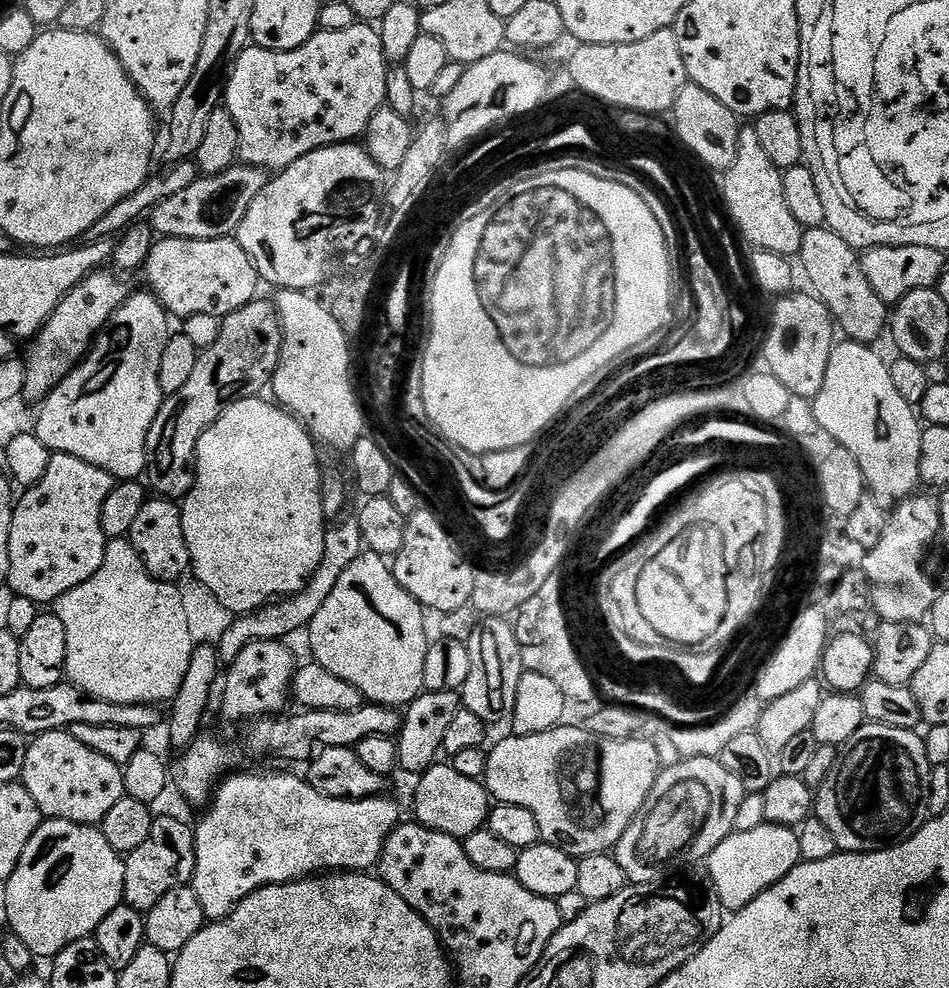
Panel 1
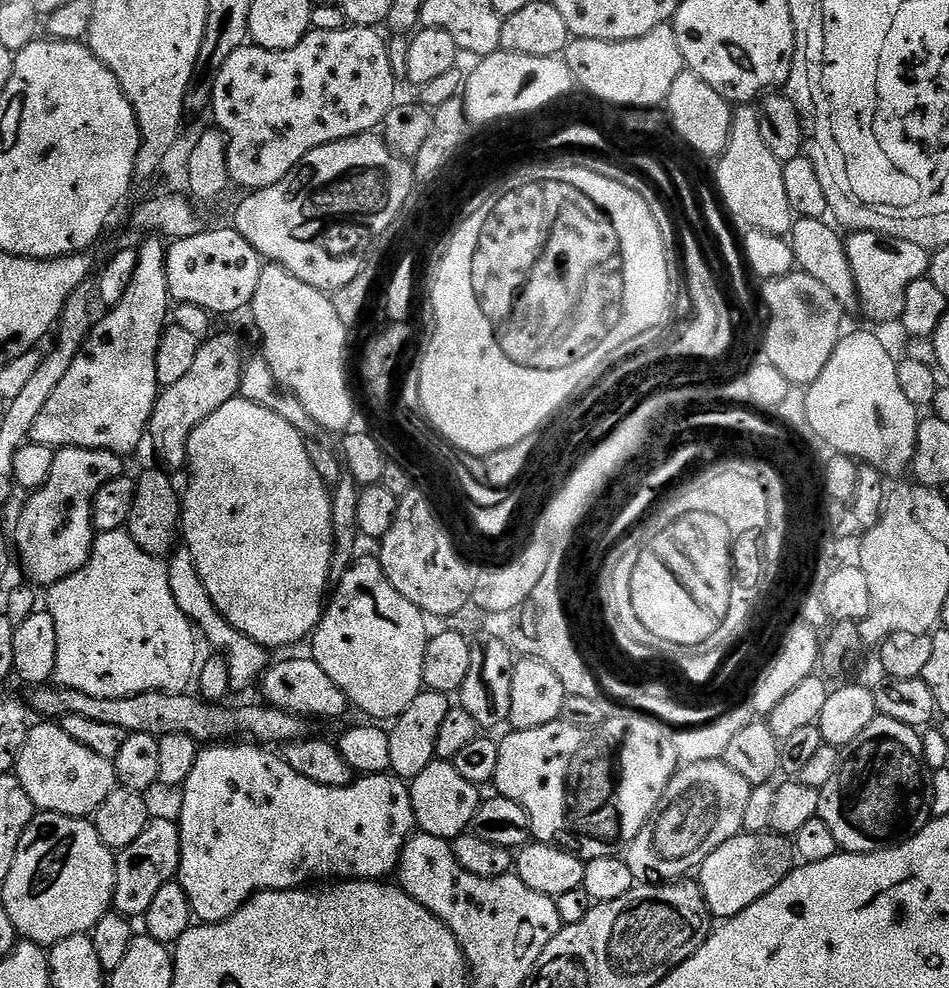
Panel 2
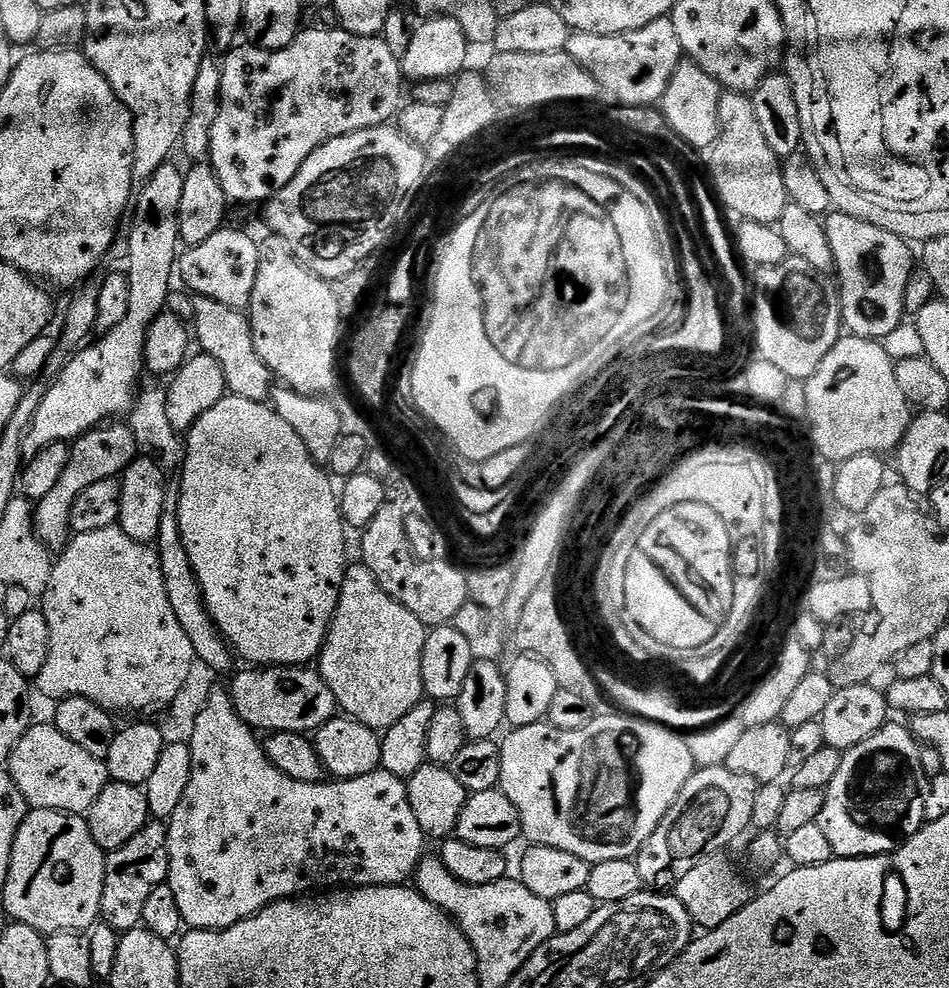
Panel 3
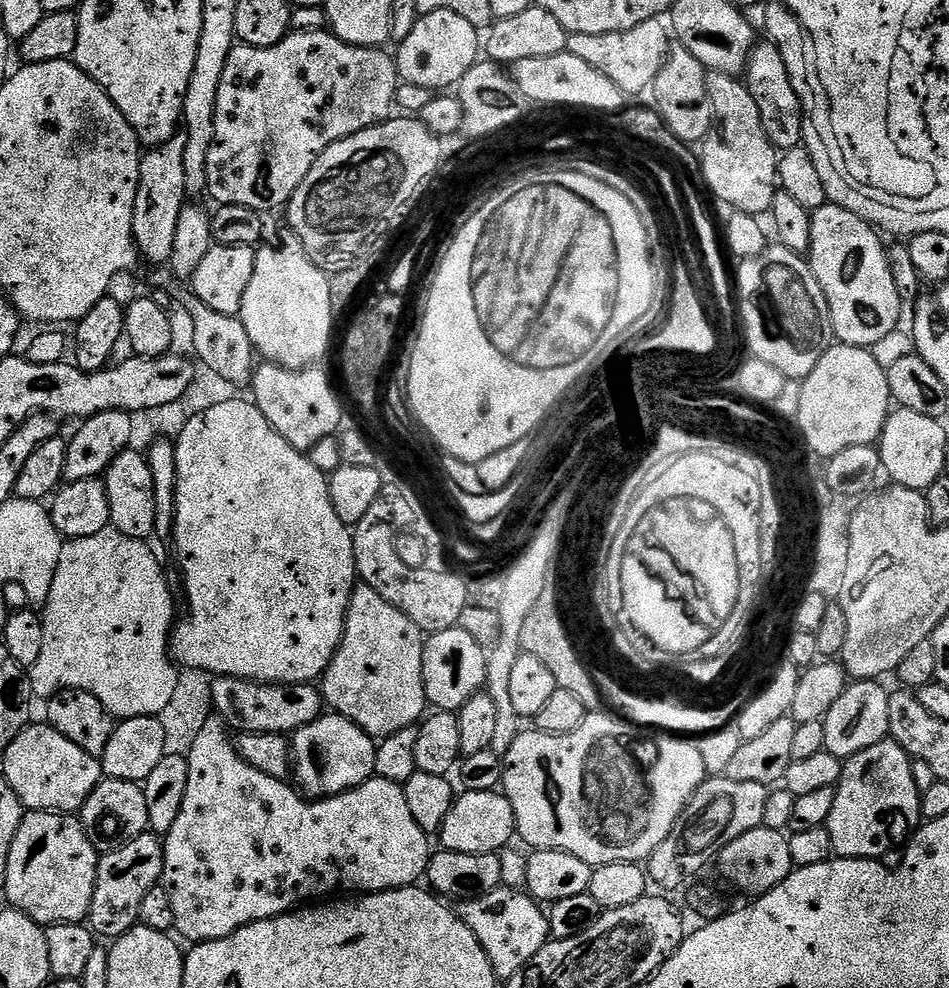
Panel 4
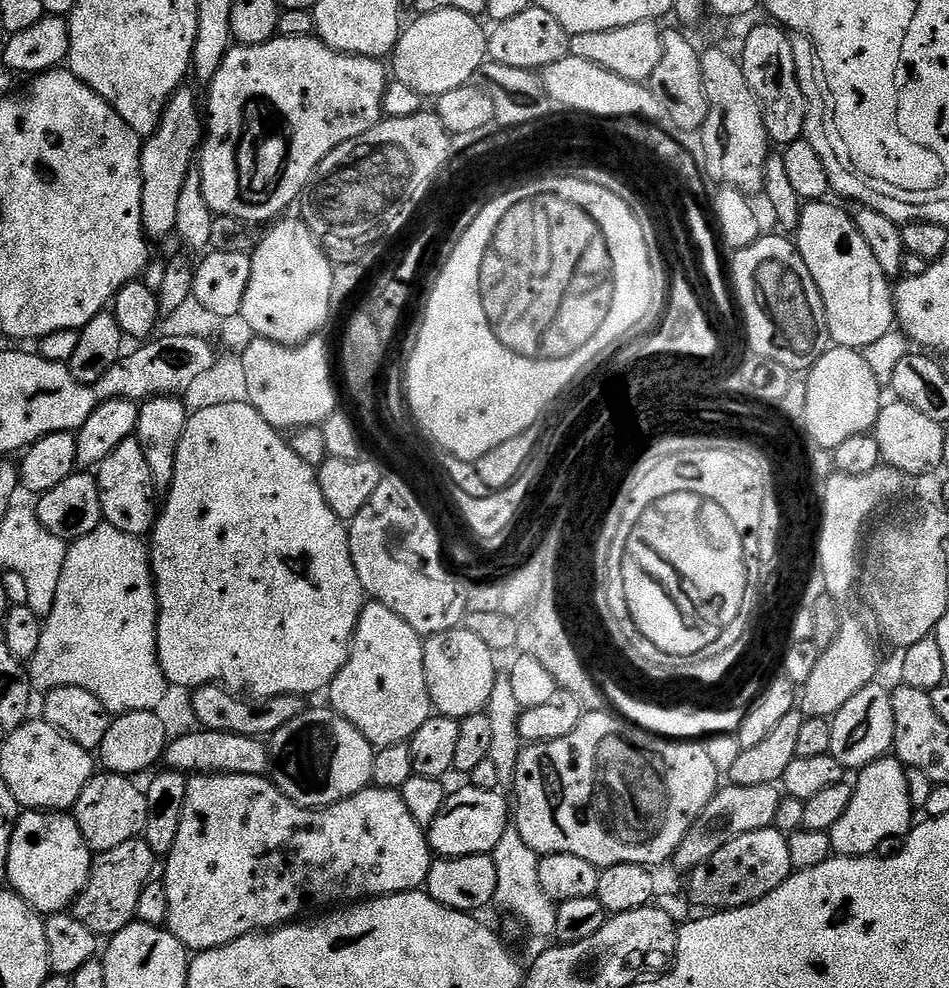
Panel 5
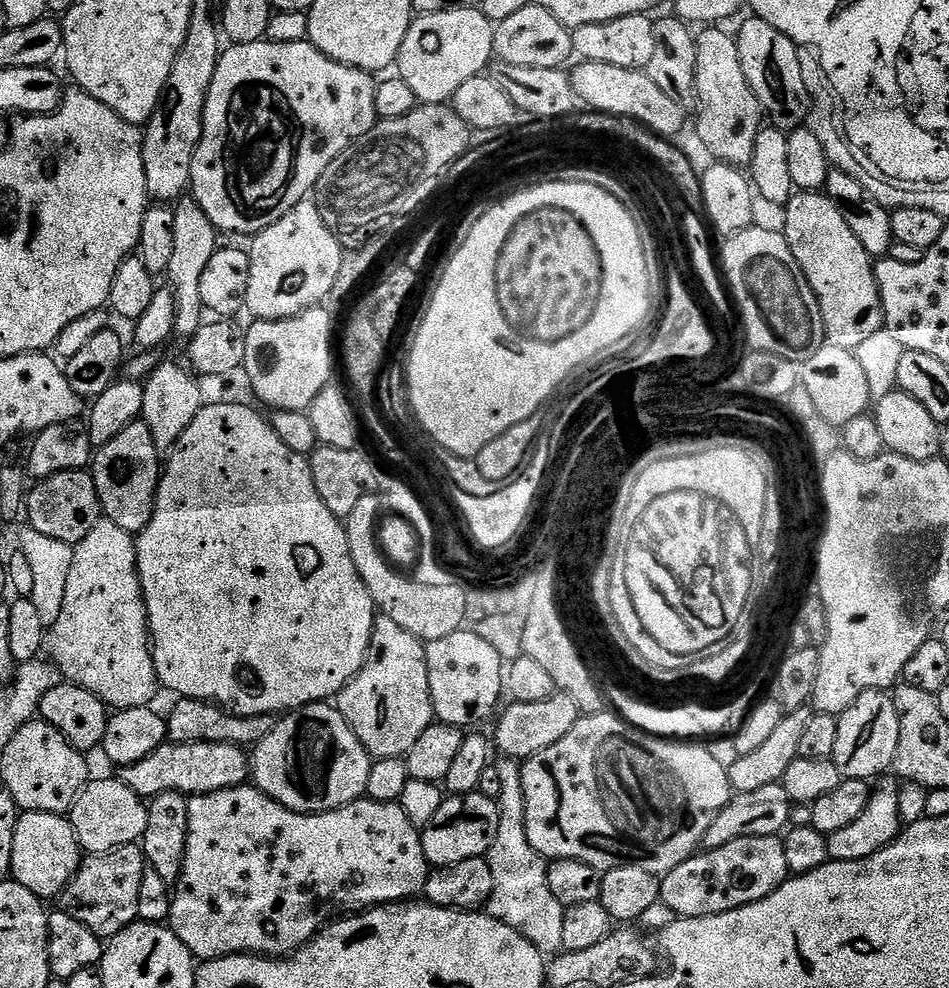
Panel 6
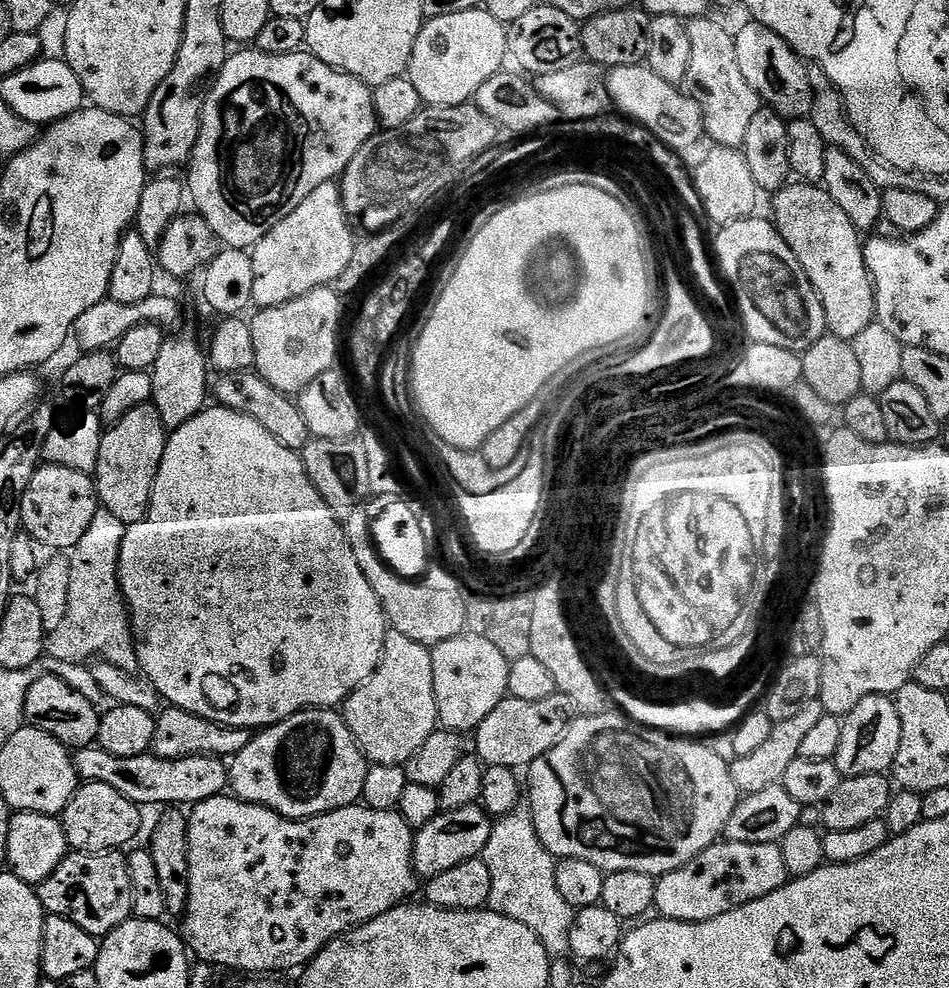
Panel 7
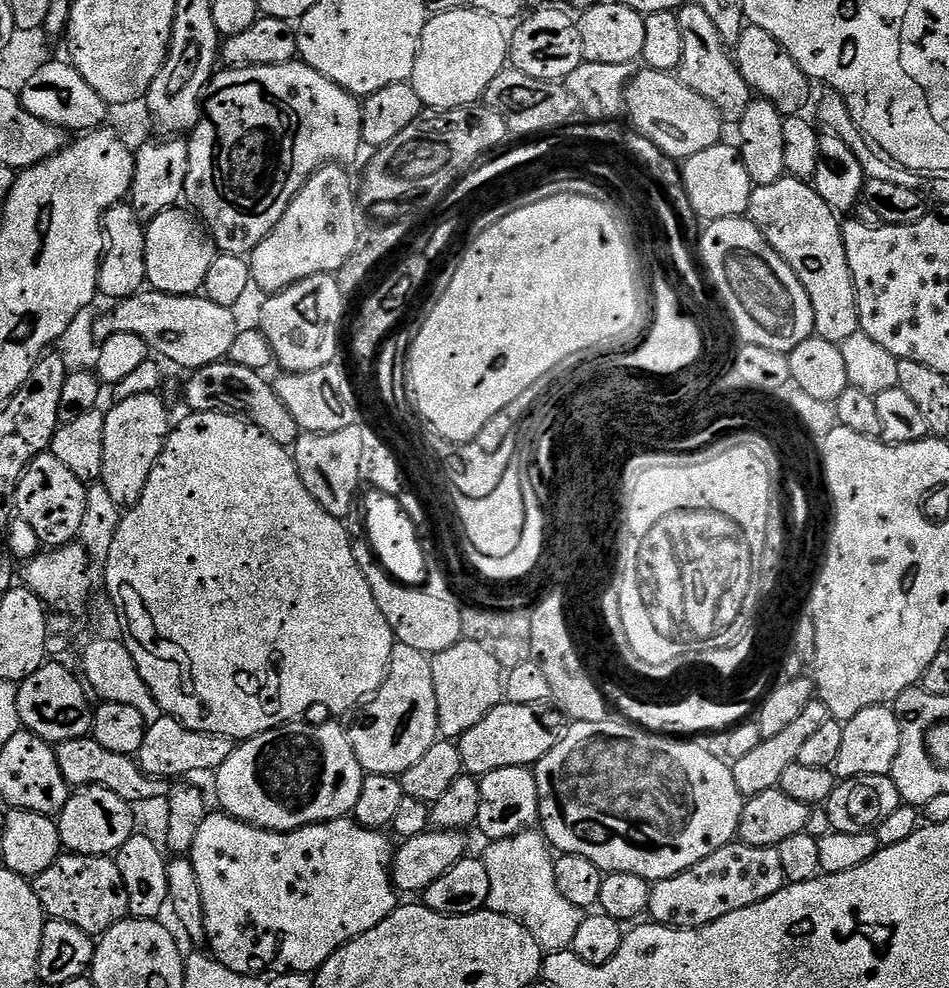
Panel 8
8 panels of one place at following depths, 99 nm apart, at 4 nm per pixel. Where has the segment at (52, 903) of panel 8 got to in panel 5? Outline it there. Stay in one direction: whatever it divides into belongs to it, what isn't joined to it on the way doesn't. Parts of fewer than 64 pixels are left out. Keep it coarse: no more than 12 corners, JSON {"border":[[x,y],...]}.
{"border":[[144,838],[99,853],[82,897],[93,932],[136,920],[156,849]]}

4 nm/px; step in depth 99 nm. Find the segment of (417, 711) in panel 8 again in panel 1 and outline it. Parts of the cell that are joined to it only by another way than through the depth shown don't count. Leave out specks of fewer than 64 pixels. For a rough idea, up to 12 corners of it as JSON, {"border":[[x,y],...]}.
{"border":[[361,551],[307,626],[365,701],[425,691],[425,609]]}

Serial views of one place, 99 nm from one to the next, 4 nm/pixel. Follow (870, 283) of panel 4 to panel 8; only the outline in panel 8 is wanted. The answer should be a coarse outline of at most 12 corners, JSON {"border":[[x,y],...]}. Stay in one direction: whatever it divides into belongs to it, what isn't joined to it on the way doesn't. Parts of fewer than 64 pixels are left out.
{"border":[[811,183],[753,187],[747,215],[798,274],[815,335],[859,332],[842,220]]}

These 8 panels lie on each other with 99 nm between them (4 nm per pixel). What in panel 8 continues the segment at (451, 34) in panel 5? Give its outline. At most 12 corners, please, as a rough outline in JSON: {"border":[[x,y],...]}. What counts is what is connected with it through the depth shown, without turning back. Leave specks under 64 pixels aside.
{"border":[[475,6],[422,30],[425,109],[467,108],[505,71],[510,36]]}

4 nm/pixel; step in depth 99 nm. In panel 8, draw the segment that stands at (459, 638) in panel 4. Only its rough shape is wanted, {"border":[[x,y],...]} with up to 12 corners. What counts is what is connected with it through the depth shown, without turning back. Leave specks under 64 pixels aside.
{"border":[[491,647],[431,657],[440,736],[458,738],[505,699]]}

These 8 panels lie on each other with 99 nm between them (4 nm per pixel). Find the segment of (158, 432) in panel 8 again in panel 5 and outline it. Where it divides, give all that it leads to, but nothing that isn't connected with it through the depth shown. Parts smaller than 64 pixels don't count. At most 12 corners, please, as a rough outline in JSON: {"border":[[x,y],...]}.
{"border":[[136,438],[98,465],[104,520],[156,527],[158,493]]}

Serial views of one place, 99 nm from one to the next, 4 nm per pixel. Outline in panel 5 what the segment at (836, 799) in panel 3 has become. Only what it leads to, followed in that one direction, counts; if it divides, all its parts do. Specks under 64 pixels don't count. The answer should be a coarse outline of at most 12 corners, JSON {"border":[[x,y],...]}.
{"border":[[905,765],[859,769],[831,830],[837,856],[871,856],[914,815]]}

